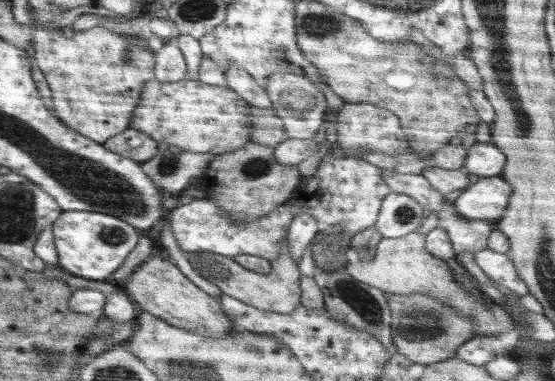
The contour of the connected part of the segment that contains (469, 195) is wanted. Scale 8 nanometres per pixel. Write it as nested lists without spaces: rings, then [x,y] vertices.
[[[500,175],[480,177],[454,201],[455,210],[473,220],[496,222],[509,204],[512,186]]]

